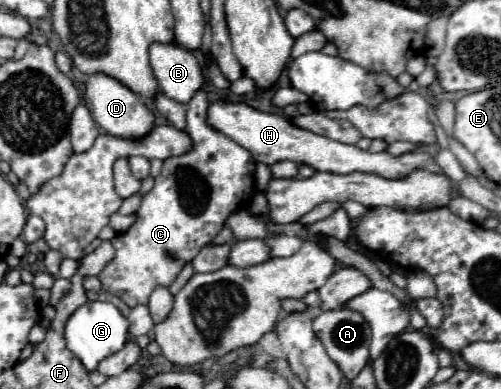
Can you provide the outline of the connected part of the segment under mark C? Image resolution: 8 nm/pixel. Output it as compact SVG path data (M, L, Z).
M198 91L192 101L186 105L186 131L192 137L192 149L180 157L168 157L162 165L162 173L156 177L154 189L144 195L140 209L136 211L136 221L124 233L118 233L110 243L116 249L114 259L100 271L98 279L102 289L118 295L128 307L148 305L150 293L156 287L170 287L176 275L186 263L190 263L196 253L212 243L212 239L222 231L230 213L242 209L254 193L254 167L250 153L242 149L236 141L208 125L208 99L204 91Z

